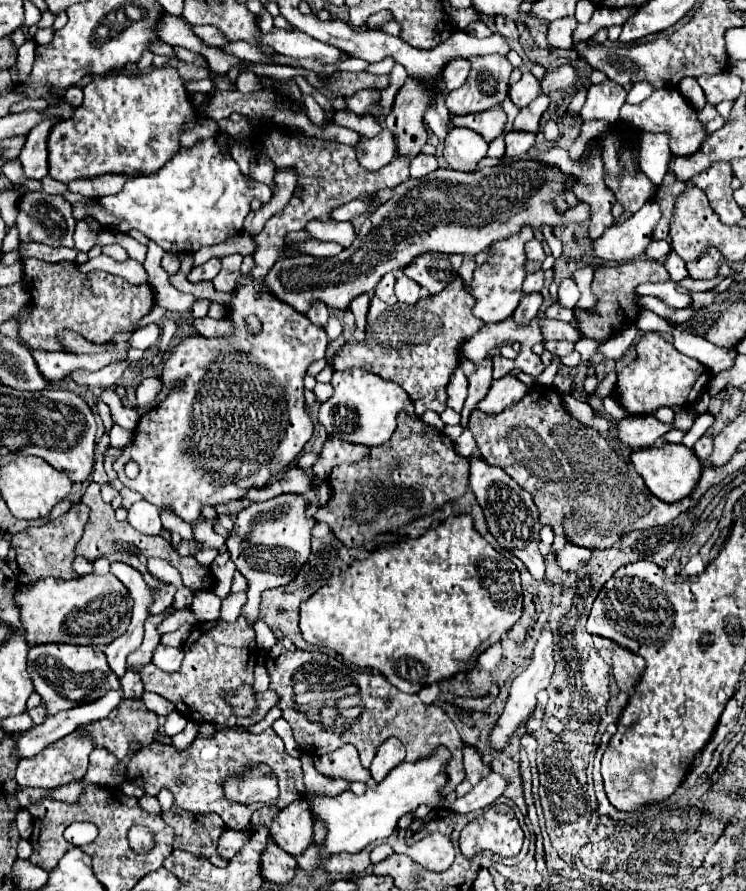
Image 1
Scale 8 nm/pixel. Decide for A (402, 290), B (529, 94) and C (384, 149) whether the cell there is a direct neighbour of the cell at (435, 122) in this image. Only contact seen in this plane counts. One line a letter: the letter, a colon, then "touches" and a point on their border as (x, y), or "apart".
A: apart
B: apart
C: apart

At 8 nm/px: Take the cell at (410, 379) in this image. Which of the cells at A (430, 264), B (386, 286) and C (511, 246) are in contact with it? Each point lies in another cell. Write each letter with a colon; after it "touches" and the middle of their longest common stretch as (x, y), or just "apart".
A: touches (444, 287)
B: touches (384, 301)
C: touches (473, 306)

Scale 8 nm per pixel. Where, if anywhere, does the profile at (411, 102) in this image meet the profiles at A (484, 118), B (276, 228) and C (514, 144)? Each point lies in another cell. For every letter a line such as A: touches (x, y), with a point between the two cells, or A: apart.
A: apart
B: touches (403, 157)
C: apart

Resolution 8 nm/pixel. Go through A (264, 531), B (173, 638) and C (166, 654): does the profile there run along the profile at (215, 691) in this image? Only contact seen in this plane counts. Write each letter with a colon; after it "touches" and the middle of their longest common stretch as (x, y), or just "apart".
A: touches (246, 619)
B: touches (186, 637)
C: touches (168, 671)

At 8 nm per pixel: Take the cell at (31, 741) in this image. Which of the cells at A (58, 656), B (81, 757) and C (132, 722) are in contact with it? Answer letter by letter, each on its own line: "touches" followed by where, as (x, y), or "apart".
A: touches (84, 703)
B: touches (51, 743)
C: touches (104, 717)

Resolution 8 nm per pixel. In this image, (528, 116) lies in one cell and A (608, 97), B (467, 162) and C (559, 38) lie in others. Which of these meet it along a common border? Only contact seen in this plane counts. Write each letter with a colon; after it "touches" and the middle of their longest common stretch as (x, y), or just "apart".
A: apart
B: apart
C: apart

